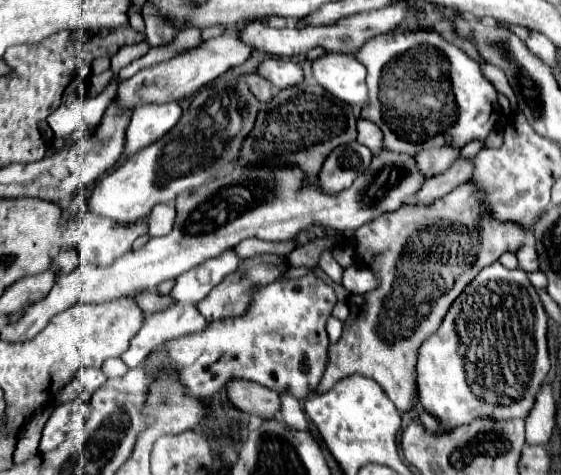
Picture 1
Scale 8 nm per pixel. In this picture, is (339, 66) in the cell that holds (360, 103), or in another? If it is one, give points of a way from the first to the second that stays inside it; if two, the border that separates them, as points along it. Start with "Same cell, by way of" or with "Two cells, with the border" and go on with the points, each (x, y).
Same cell, by way of (350, 84)

